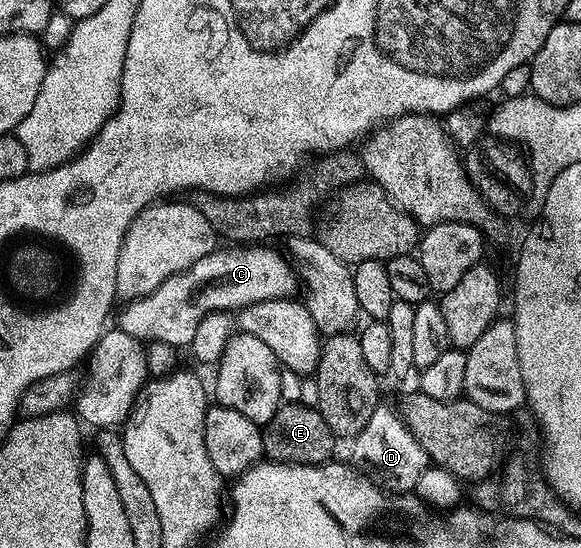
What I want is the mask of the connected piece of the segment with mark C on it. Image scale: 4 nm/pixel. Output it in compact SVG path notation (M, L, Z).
M272 246L217 247L216 251L206 254L206 258L198 258L198 262L194 262L194 266L190 266L185 272L166 278L166 282L162 282L162 286L158 286L158 290L154 290L149 296L127 303L120 312L118 326L126 334L142 342L166 343L177 350L183 349L191 343L205 316L213 313L231 314L232 311L235 313L254 303L291 297L296 288L296 272L288 265L289 257L281 252L275 252Z

